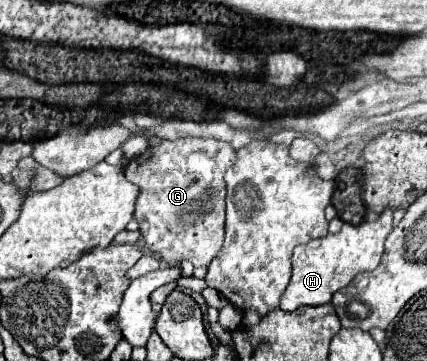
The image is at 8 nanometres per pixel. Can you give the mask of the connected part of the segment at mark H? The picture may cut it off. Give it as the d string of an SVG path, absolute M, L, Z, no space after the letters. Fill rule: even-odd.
M384 210L374 222L362 222L358 226L344 224L336 234L328 234L324 238L310 240L306 246L298 246L292 254L292 280L280 300L280 308L296 310L304 304L320 306L330 302L332 294L346 288L356 274L372 270L380 264L384 240L392 232L392 228L392 210Z

